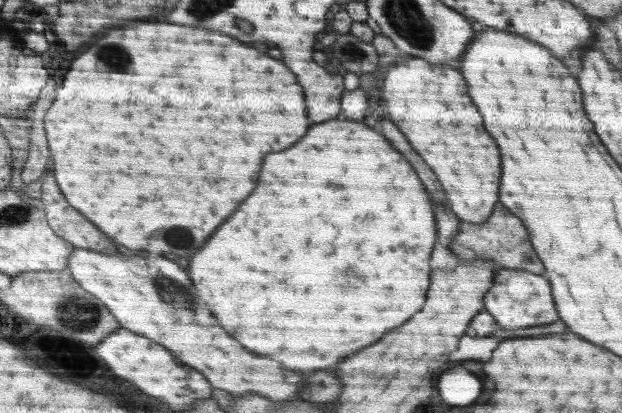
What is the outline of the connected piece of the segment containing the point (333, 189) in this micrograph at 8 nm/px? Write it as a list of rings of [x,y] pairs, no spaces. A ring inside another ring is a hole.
[[[326,121],[326,123],[314,125],[314,131],[310,131],[310,135],[306,135],[306,139],[302,139],[302,143],[296,143],[294,147],[288,147],[286,151],[278,151],[278,153],[270,155],[270,159],[266,159],[266,167],[262,167],[262,175],[260,175],[260,181],[258,181],[258,191],[254,191],[254,195],[250,195],[250,199],[246,199],[246,203],[242,203],[242,207],[238,207],[238,211],[222,227],[218,227],[218,231],[210,237],[210,243],[206,243],[206,247],[202,247],[202,251],[198,251],[198,255],[192,257],[188,271],[190,271],[190,279],[194,279],[194,285],[198,287],[198,295],[202,295],[204,303],[214,309],[214,315],[216,315],[218,323],[222,323],[222,327],[226,327],[226,331],[230,331],[230,335],[234,335],[234,339],[242,339],[242,345],[248,351],[254,351],[256,355],[262,355],[262,357],[270,357],[270,359],[274,359],[274,361],[278,361],[284,367],[294,369],[294,371],[318,371],[318,369],[326,369],[326,367],[336,367],[338,361],[346,359],[350,353],[356,353],[356,351],[376,343],[380,337],[384,337],[386,331],[402,325],[414,313],[418,313],[422,309],[422,305],[426,301],[426,291],[428,291],[428,285],[430,285],[430,253],[434,249],[434,243],[436,243],[434,211],[432,211],[430,199],[428,199],[420,179],[412,171],[410,163],[380,133],[376,133],[374,129],[370,129],[366,125],[360,125],[356,121]]]

